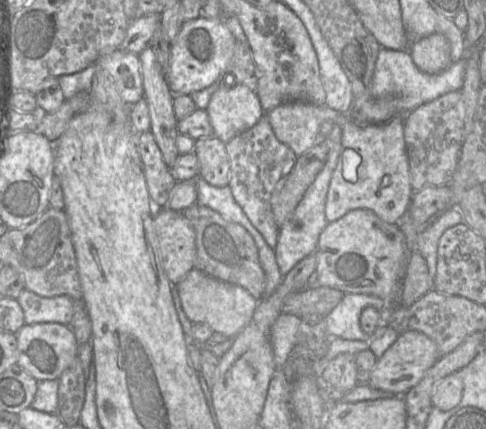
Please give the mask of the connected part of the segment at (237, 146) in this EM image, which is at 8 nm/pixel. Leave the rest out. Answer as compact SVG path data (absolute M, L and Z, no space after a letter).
M267 113L250 129L229 140L225 146L230 160L228 186L232 195L253 226L274 250L278 240L279 227L272 213L271 196L278 181L290 174L298 156L277 139Z

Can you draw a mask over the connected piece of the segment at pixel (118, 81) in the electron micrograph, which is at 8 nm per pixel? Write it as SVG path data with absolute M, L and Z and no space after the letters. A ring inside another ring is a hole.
M119 48L100 56L95 62L107 70L121 98L130 106L143 97L141 67L138 54Z

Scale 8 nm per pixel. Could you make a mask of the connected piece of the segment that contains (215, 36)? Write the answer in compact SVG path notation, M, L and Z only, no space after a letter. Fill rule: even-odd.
M202 18L184 21L175 40L170 44L170 63L166 81L173 95L190 95L217 82L223 75L233 55L236 39L222 18Z

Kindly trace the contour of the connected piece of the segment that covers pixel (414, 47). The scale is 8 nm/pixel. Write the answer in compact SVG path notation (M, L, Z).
M434 33L410 44L409 53L420 71L436 74L451 65L450 49L448 39L443 34Z

